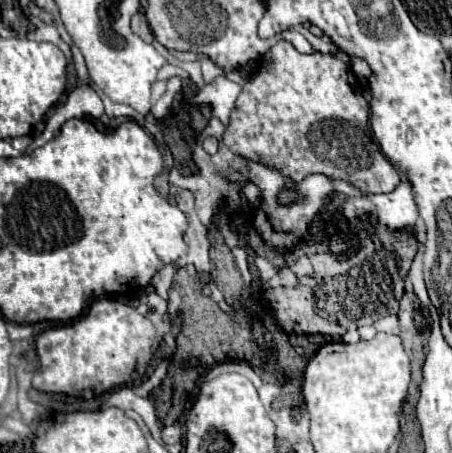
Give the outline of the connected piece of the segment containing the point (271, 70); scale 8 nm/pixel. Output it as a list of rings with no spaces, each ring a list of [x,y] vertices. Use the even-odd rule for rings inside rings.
[[[277,41],[265,55],[263,55],[263,65],[259,69],[259,73],[249,79],[245,85],[243,85],[243,91],[239,93],[237,97],[237,103],[235,103],[235,109],[231,111],[231,123],[227,125],[225,129],[225,135],[223,135],[223,143],[237,155],[241,157],[247,157],[251,161],[257,161],[257,163],[263,163],[263,165],[269,165],[269,167],[275,167],[277,171],[289,175],[293,181],[299,181],[307,175],[313,175],[313,173],[323,173],[327,175],[329,179],[343,179],[347,183],[351,183],[353,187],[357,187],[361,193],[365,195],[371,195],[371,193],[391,193],[397,185],[399,185],[399,173],[395,171],[395,167],[389,163],[389,159],[381,153],[381,147],[379,143],[375,141],[373,137],[373,131],[369,127],[369,103],[365,101],[365,97],[361,95],[361,87],[357,83],[357,77],[353,75],[353,71],[341,61],[341,59],[335,59],[335,55],[331,53],[315,53],[315,55],[303,55],[299,53],[291,43],[287,41]]]

